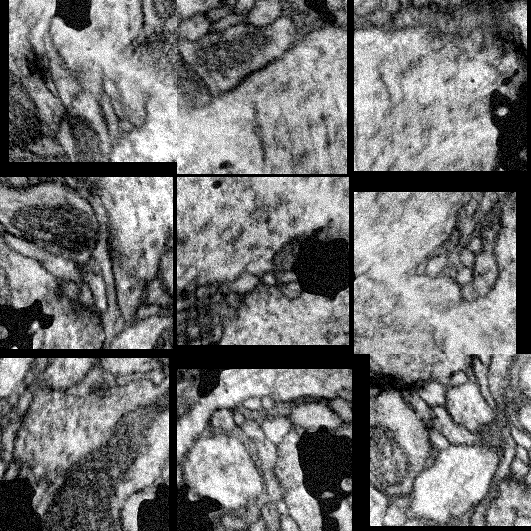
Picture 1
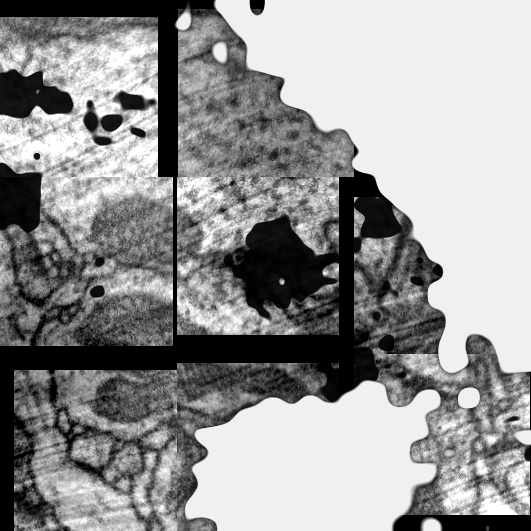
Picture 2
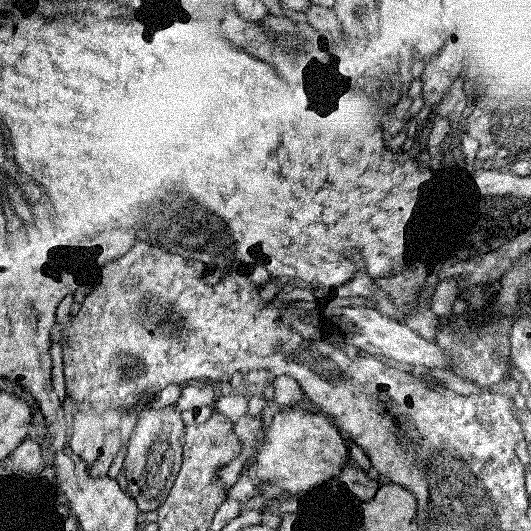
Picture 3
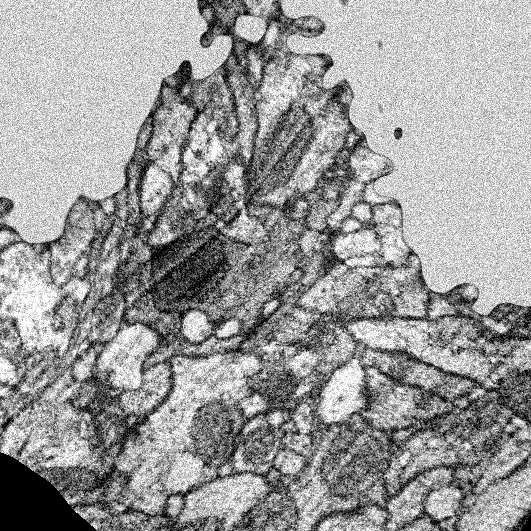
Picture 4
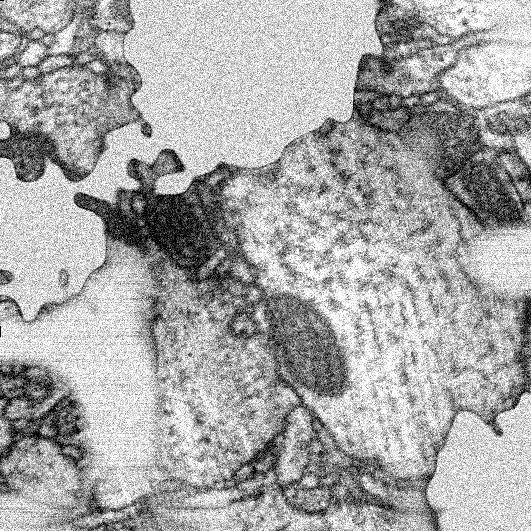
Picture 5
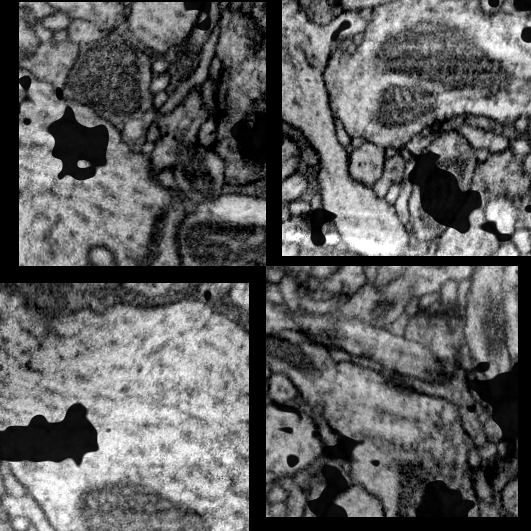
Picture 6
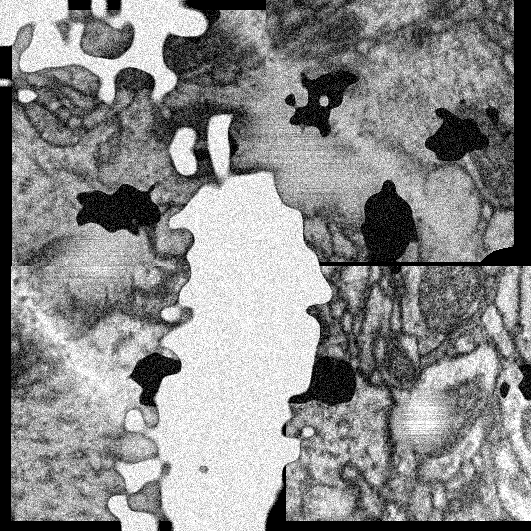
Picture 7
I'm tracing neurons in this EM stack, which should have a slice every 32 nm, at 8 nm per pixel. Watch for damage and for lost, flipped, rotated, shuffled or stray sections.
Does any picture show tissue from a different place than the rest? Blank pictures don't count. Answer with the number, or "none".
4

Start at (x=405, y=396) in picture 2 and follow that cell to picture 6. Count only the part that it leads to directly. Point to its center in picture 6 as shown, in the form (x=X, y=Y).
(x=425, y=57)

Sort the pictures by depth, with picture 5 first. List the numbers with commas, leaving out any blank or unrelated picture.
5, 1, 3, 7, 6, 2

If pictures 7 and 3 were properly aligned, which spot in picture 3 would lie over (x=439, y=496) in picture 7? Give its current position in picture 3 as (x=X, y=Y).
(x=444, y=303)

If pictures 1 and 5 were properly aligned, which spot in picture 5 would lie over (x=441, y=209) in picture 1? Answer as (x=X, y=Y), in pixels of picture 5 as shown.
(x=377, y=444)

